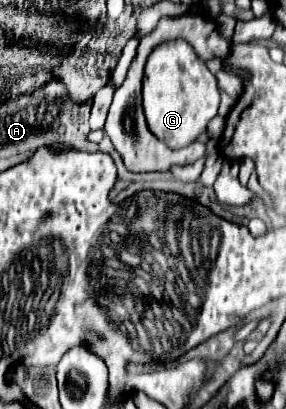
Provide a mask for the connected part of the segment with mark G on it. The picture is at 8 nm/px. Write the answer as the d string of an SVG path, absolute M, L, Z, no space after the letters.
M167 41L151 51L143 71L143 109L149 131L171 149L183 149L193 143L217 115L217 79L187 41Z

